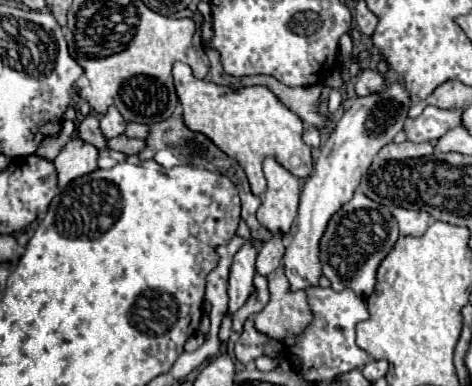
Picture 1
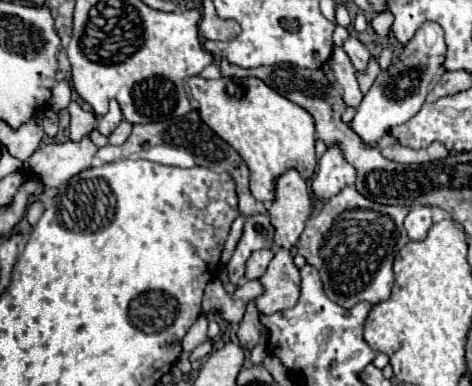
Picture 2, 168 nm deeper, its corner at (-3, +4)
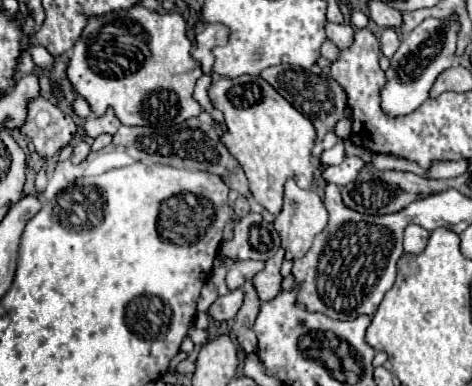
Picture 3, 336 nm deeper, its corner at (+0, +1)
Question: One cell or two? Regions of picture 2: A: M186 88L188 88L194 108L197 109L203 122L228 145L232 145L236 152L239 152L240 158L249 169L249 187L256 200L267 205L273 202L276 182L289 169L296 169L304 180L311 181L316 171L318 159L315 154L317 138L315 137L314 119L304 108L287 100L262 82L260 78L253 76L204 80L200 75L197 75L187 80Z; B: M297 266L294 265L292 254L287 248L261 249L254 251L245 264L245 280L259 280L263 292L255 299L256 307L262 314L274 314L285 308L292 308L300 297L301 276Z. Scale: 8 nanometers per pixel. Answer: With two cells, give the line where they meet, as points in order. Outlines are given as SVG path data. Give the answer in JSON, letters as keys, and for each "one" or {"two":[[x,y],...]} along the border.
{"A":"one","B":{"two":[[275,250],[267,265],[259,279]]}}

